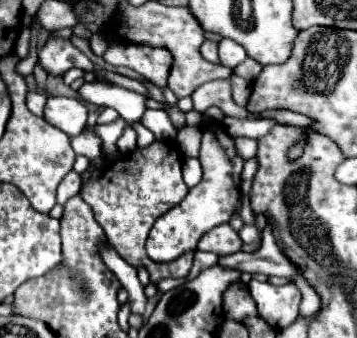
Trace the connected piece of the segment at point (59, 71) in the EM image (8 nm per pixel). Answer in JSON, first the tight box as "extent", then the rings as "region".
{"extent":[39,37,93,77],"region":[[[49,37],[45,47],[39,53],[39,61],[47,73],[59,75],[59,77],[71,67],[79,67],[83,71],[93,71],[93,65],[87,59],[87,55],[81,53],[71,43],[71,39],[63,39],[63,37]]]}

